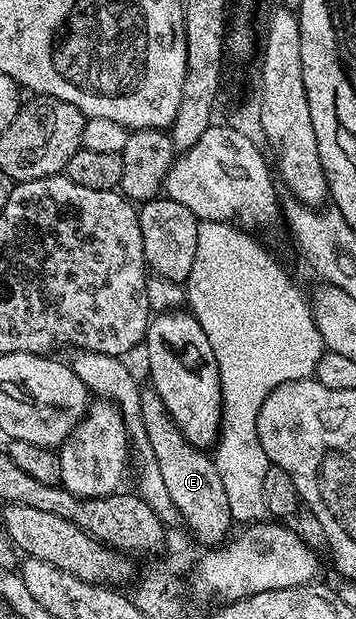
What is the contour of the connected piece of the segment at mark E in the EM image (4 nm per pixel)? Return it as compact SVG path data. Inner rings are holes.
M152 386L142 387L141 417L147 438L151 438L151 450L155 450L155 462L159 462L160 476L171 494L171 502L175 502L178 517L193 531L189 532L196 543L220 545L230 535L229 524L234 523L234 518L229 512L227 490L223 490L212 455L187 442L179 426L175 426L170 418L167 406L163 406L163 398L159 398Z

